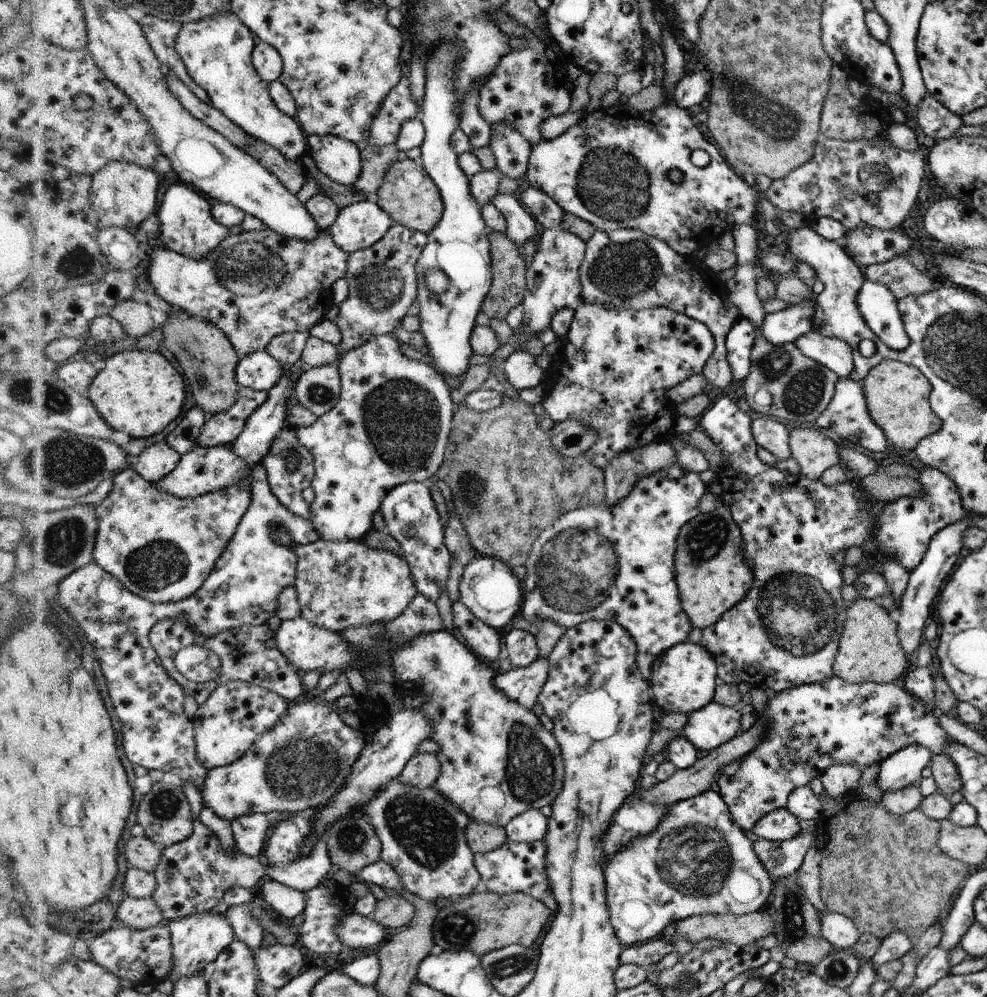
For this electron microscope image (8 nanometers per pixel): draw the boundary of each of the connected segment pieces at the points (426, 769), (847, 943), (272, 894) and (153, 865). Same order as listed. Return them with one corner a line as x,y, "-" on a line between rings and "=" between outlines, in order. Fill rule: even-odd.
428,752
415,754
401,773
400,782
416,788
429,788
436,783
439,776
437,754
=
836,912
819,914
821,936
830,942
835,950
852,951
853,946
860,939
861,933
850,918
=
266,879
261,885
264,900
270,905
272,910
278,912
282,917
293,920
304,912
306,907
306,894
302,894
294,888
289,888
278,882
278,880
=
132,837
127,844
125,855
131,867
155,873
162,862
163,852
149,837

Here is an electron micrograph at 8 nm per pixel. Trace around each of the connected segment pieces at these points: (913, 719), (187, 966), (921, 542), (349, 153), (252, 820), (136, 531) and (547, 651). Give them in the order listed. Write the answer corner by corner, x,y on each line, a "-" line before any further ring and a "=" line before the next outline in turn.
834,676
831,680
794,686
786,692
778,692
772,700
768,699
764,714
756,713
755,719
764,720
766,726
760,744
742,760
736,760
722,768
722,773
716,780
718,793
728,806
732,819
748,834
762,816
785,808
792,792
802,786
809,786
816,776
821,777
835,765
856,766
863,772
910,744
926,746
933,755
946,755
948,744
952,744
952,738
938,724
935,709
917,700
902,688
901,683
850,683
=
213,910
172,920
168,922
168,926
172,932
176,956
176,966
174,966
174,975
172,975
173,981
184,978
184,976
194,976
194,974
210,971
222,952
228,950
238,939
234,924
232,924
228,914
214,913
=
921,468
918,482
922,486
920,498
908,498
902,496
893,502
878,507
875,524
875,533
880,550
885,557
898,560
908,573
917,568
925,559
929,551
932,536
943,530
946,526
960,521
966,516
966,510
962,506
961,496
958,494
957,485
945,473
934,468
=
309,136
307,152
318,170
334,182
354,185
362,174
361,147
338,136
=
263,813
246,814
233,821
234,838
241,852
263,858
270,836
270,816
=
132,466
129,469
125,469
117,475
115,488
110,494
110,497
98,508
98,516
100,516
100,524
102,526
100,528
100,536
98,536
95,561
99,566
108,570
110,574
114,574
131,592
147,600
152,600
154,603
179,602
186,598
191,598
202,589
206,580
210,579
212,572
217,568
218,562
229,548
230,542
237,536
238,528
241,527
242,520
245,519
246,514
250,510
250,506
253,504
254,486
252,484
252,476
253,474
249,471
244,482
234,484
230,488
216,490
215,492
198,496
198,498
180,498
174,492
168,492
168,490
164,490
158,484
151,483
146,478
143,478
135,467
=
520,618
514,624
514,629
530,632
536,638
539,657
549,658
552,650
556,647
558,640
566,632
566,628
562,628
560,624
552,622
552,620
538,620
535,623
528,623
524,618

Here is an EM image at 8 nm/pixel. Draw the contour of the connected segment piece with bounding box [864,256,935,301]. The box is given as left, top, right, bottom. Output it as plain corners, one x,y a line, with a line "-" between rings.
896,256
893,260
867,267
864,275
865,279
890,288
898,301
906,296
920,296
935,290
935,276
929,272
920,272
907,256

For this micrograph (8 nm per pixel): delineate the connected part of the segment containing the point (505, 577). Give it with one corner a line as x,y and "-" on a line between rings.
477,556
466,566
459,585
459,594
459,602
469,612
498,632
514,620
522,604
522,586
518,578
510,572
506,564
493,557

